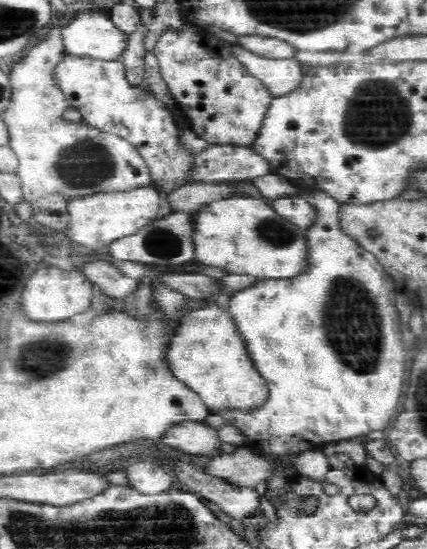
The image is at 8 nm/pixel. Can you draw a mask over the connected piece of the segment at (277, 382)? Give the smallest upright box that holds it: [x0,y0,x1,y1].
[210,193,406,510]

